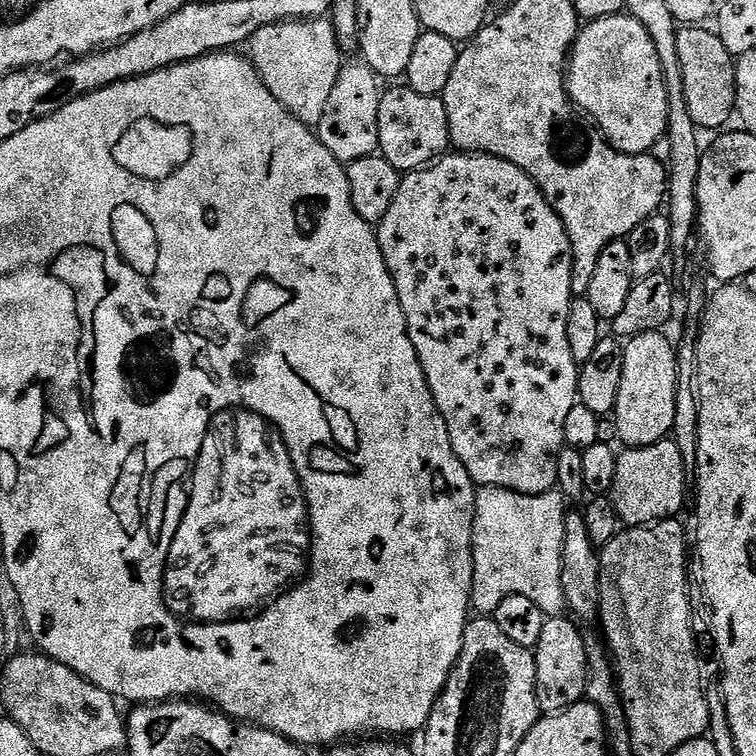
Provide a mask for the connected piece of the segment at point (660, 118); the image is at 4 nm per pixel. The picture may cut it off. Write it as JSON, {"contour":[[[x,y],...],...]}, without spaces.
{"contour":[[[627,14],[594,20],[583,25],[575,44],[570,49],[566,69],[566,87],[573,104],[591,123],[604,133],[605,140],[619,152],[631,156],[651,153],[668,131],[668,99],[666,82],[662,78],[662,62],[658,62],[658,50],[646,34],[646,26]]]}

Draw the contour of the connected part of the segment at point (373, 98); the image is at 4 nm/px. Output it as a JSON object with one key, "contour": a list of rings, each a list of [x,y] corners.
{"contour":[[[366,63],[339,65],[334,90],[330,90],[330,99],[322,113],[322,122],[318,126],[318,135],[322,146],[334,154],[341,164],[347,166],[358,162],[358,158],[375,156],[380,151],[378,114],[382,95],[381,77]]]}

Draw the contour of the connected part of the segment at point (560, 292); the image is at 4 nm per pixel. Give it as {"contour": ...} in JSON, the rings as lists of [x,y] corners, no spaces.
{"contour":[[[453,151],[441,156],[427,167],[401,175],[398,194],[386,210],[386,218],[376,228],[376,237],[386,258],[386,266],[398,290],[398,302],[406,314],[410,342],[418,354],[418,362],[426,374],[434,402],[446,422],[450,446],[458,454],[458,462],[466,466],[466,474],[482,488],[505,488],[518,494],[540,496],[556,488],[558,454],[566,447],[564,431],[570,410],[578,403],[578,378],[580,365],[570,354],[570,338],[566,338],[566,318],[570,318],[572,294],[572,247],[562,218],[544,197],[542,190],[514,162],[491,156],[485,152]]]}

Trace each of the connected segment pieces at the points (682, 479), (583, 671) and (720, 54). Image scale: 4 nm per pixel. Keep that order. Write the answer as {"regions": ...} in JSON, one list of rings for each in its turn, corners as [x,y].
{"regions":[[[[665,438],[650,446],[625,447],[623,451],[616,458],[618,470],[614,470],[614,486],[610,493],[621,521],[628,526],[647,526],[679,517],[684,499],[690,496],[690,468],[684,465],[683,450],[672,438]]],[[[567,615],[550,616],[542,626],[542,638],[534,649],[536,654],[536,693],[540,711],[544,714],[565,712],[585,699],[588,662],[584,632],[575,619]]],[[[683,25],[677,29],[678,60],[682,65],[682,76],[685,83],[686,104],[690,109],[697,129],[715,130],[725,127],[729,118],[733,117],[736,104],[736,65],[735,57],[729,54],[719,35],[711,29],[699,25]]]]}

